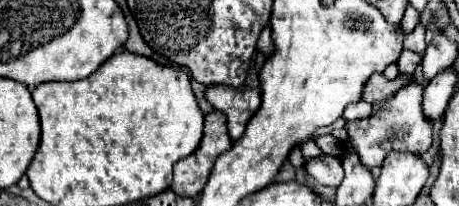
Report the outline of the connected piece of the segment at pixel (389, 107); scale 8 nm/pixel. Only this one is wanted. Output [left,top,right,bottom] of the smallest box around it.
[345,81,433,169]

